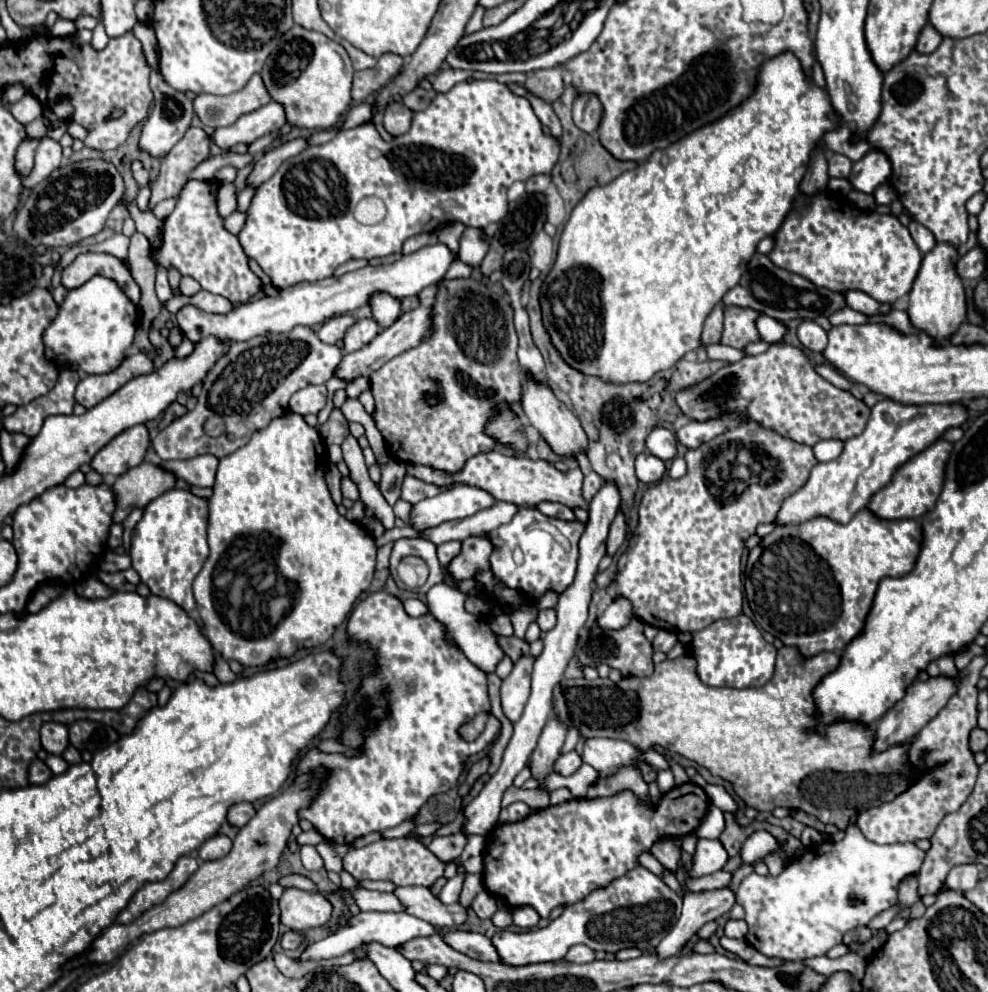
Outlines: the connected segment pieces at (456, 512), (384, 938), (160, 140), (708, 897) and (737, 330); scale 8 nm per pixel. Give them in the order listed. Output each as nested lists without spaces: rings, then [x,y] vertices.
[[[454,485],[452,489],[432,499],[424,499],[416,503],[412,511],[412,527],[414,529],[436,527],[444,521],[470,517],[496,503],[498,501],[484,489],[476,489],[470,485]]]
[[[358,913],[350,919],[348,927],[340,927],[336,929],[332,935],[310,943],[304,951],[302,951],[302,959],[328,959],[328,957],[338,957],[344,955],[352,949],[358,949],[362,943],[370,943],[370,941],[378,941],[386,947],[400,947],[402,943],[416,939],[416,937],[430,937],[434,935],[436,929],[418,917],[412,917],[408,913]]]
[[[154,65],[152,73],[150,73],[150,89],[154,93],[154,107],[150,117],[146,119],[140,139],[138,139],[138,149],[148,153],[154,159],[164,159],[170,149],[182,139],[182,135],[186,133],[186,129],[190,127],[190,121],[194,117],[194,109],[192,109],[192,99],[186,93],[180,93],[176,89],[172,89],[160,73],[160,67]]]
[[[730,887],[712,889],[704,893],[686,893],[682,915],[668,933],[668,937],[664,937],[664,941],[656,947],[656,955],[662,959],[676,955],[702,925],[720,919],[724,913],[732,909],[734,903],[736,895]]]
[[[726,307],[724,311],[724,331],[722,331],[722,345],[730,345],[736,349],[744,349],[750,343],[760,341],[760,333],[756,329],[756,319],[760,311],[750,307]]]

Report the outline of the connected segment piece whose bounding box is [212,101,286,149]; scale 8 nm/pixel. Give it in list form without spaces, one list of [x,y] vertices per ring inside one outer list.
[[[272,101],[252,113],[242,115],[236,123],[232,123],[228,127],[216,127],[212,133],[212,139],[220,149],[230,149],[238,143],[250,145],[258,137],[262,137],[274,129],[280,129],[284,123],[286,123],[284,109],[280,109],[280,105],[276,105]]]

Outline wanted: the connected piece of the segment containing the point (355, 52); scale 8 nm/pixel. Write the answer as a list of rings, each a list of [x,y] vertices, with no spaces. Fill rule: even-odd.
[[[340,39],[338,43],[348,51],[350,59],[352,59],[352,63],[354,63],[354,69],[370,69],[372,65],[376,65],[376,59],[374,59],[374,57],[370,57],[370,55],[366,55],[364,51],[356,49],[356,47],[354,47],[354,45],[350,45],[348,41]]]

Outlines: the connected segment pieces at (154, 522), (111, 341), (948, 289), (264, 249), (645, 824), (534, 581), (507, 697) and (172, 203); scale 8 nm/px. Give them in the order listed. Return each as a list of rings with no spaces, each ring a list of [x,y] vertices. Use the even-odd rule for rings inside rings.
[[[170,489],[144,509],[144,517],[138,521],[132,533],[132,569],[140,575],[142,583],[148,585],[150,593],[168,597],[184,611],[192,611],[196,607],[192,581],[210,555],[206,543],[206,521],[208,499],[198,497],[186,489]]]
[[[94,275],[84,285],[68,289],[56,319],[44,331],[44,355],[58,369],[76,365],[82,373],[112,373],[120,367],[138,327],[138,307],[126,297],[122,287],[104,275]]]
[[[936,243],[936,247],[922,257],[922,267],[908,293],[910,323],[916,331],[922,331],[928,337],[932,337],[934,345],[944,345],[944,341],[956,333],[962,321],[966,321],[966,293],[962,279],[956,275],[956,261],[958,253],[952,245]]]
[[[466,81],[466,83],[458,83],[450,91],[438,93],[436,99],[428,105],[428,109],[414,113],[410,131],[404,133],[404,135],[400,135],[400,137],[394,137],[390,143],[382,141],[382,137],[378,135],[376,127],[368,121],[368,123],[362,123],[362,125],[358,125],[354,129],[340,129],[332,141],[328,141],[324,145],[316,145],[316,147],[306,147],[298,155],[286,159],[278,167],[278,171],[268,181],[264,181],[264,185],[260,185],[256,189],[256,193],[252,197],[252,203],[248,207],[248,211],[246,211],[244,227],[238,233],[238,239],[240,239],[240,245],[242,245],[244,253],[262,267],[262,271],[272,279],[274,287],[278,287],[278,289],[284,289],[288,285],[294,285],[296,281],[324,279],[324,277],[330,277],[338,265],[350,261],[350,257],[386,257],[386,255],[390,255],[394,251],[402,251],[402,243],[408,237],[420,235],[420,233],[426,233],[426,231],[430,233],[436,227],[440,227],[444,223],[450,223],[450,221],[460,221],[460,223],[464,223],[468,227],[480,227],[480,229],[484,229],[490,223],[502,221],[504,215],[508,213],[508,203],[506,203],[506,191],[508,191],[508,187],[514,181],[528,181],[534,175],[550,173],[552,167],[558,161],[558,155],[560,155],[560,141],[556,137],[552,137],[552,135],[544,135],[542,123],[534,115],[528,99],[516,97],[508,89],[508,85],[498,83],[498,81]],[[368,195],[376,195],[376,197],[380,197],[386,203],[388,213],[386,213],[384,221],[378,223],[378,225],[362,225],[352,215],[356,203],[362,197],[368,197]]]
[[[698,785],[674,787],[666,793],[660,805],[652,811],[634,793],[624,791],[606,799],[572,799],[564,805],[542,809],[528,815],[524,821],[506,823],[496,827],[496,841],[488,841],[484,849],[484,885],[488,891],[502,895],[512,907],[528,905],[534,907],[540,917],[548,917],[558,905],[572,905],[584,899],[592,889],[608,885],[608,881],[622,877],[626,871],[636,867],[640,851],[648,851],[658,837],[682,837],[692,833],[704,817],[710,799]]]
[[[522,507],[510,523],[500,525],[498,529],[486,533],[492,537],[492,573],[502,579],[504,585],[518,589],[530,599],[540,597],[544,591],[554,589],[562,593],[574,579],[576,561],[578,561],[578,539],[584,531],[580,521],[560,521],[544,517],[538,509]]]
[[[522,655],[516,663],[512,673],[502,681],[502,709],[504,715],[516,723],[524,711],[524,705],[530,695],[530,675],[532,675],[532,665],[536,657],[534,655]]]
[[[170,197],[170,199],[166,199],[166,201],[162,201],[160,205],[156,205],[156,209],[154,209],[154,215],[160,219],[160,221],[164,221],[170,213],[172,213],[172,209],[176,207],[176,201],[178,201],[178,197]]]

